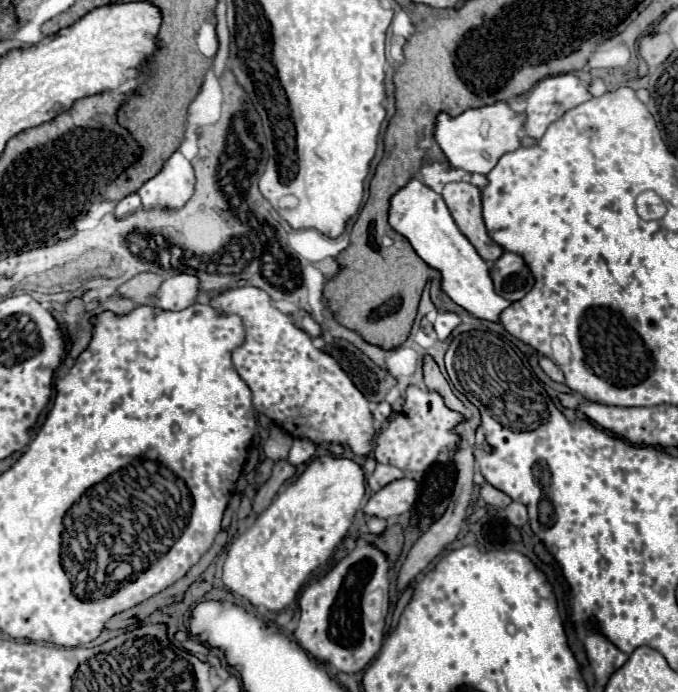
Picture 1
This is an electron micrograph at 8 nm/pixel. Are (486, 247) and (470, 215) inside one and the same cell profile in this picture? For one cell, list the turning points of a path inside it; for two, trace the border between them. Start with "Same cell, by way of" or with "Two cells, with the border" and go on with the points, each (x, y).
Same cell, by way of (473, 233)

